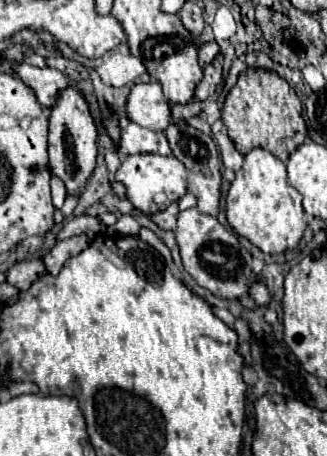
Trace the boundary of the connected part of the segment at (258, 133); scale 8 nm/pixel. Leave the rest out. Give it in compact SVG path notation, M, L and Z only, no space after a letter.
M246 70L240 74L236 86L226 96L222 120L228 126L228 136L240 154L248 154L260 146L286 162L286 158L290 158L290 154L308 138L298 94L284 78L266 70Z

